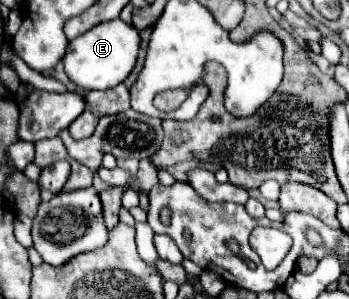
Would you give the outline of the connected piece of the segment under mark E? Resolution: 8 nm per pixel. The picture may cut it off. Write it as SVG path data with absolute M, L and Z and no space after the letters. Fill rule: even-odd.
M122 19L100 23L68 43L64 55L66 75L80 89L88 89L88 91L116 87L132 73L138 59L138 49L140 49L140 31L134 25L128 25Z

